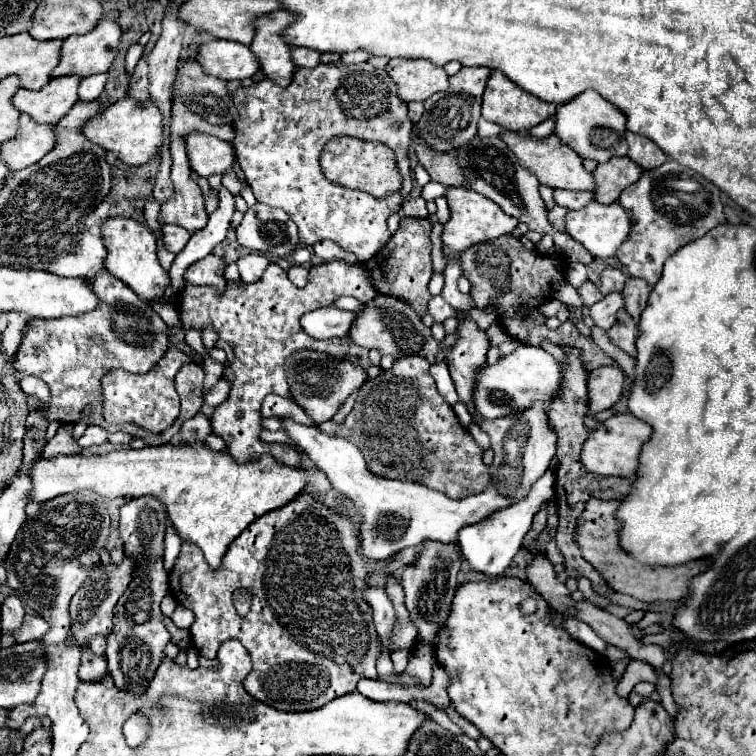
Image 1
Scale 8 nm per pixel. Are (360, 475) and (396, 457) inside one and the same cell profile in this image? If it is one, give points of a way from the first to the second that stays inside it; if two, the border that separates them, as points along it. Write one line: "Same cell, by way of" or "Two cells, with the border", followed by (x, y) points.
Two cells, with the border (325, 434), (353, 442), (360, 449), (368, 465), (368, 470), (371, 470), (376, 476), (401, 480), (402, 482), (420, 483), (439, 492)

